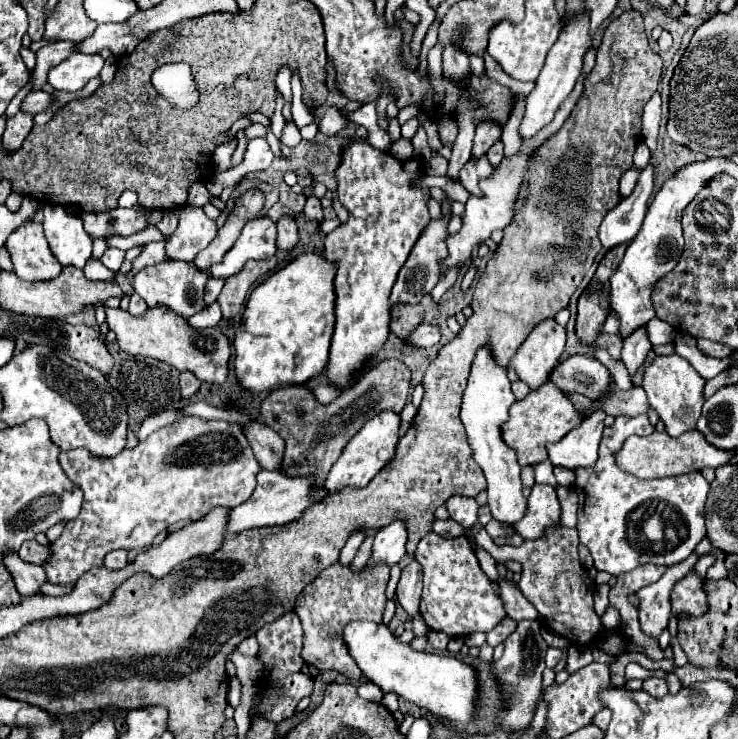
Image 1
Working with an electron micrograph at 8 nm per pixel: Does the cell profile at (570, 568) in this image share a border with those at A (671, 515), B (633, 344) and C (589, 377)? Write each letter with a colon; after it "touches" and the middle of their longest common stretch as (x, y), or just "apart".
A: touches (578, 534)
B: apart
C: apart

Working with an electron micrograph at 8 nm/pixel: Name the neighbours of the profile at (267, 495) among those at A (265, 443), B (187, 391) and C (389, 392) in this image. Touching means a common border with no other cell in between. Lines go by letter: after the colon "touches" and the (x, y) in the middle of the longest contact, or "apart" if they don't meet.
A: touches (271, 470)
B: apart
C: touches (303, 475)

